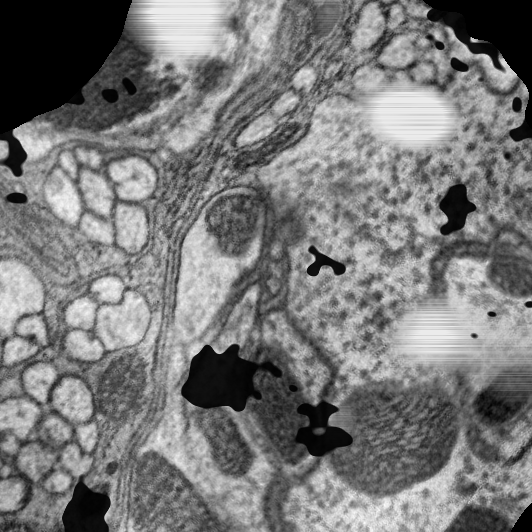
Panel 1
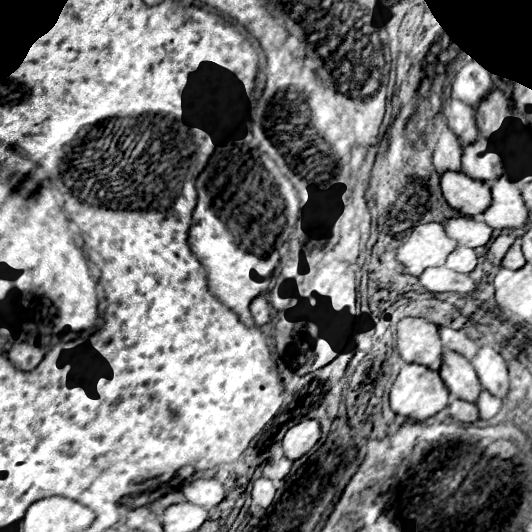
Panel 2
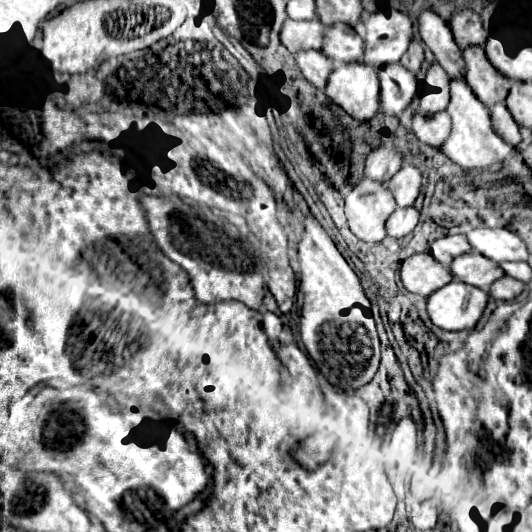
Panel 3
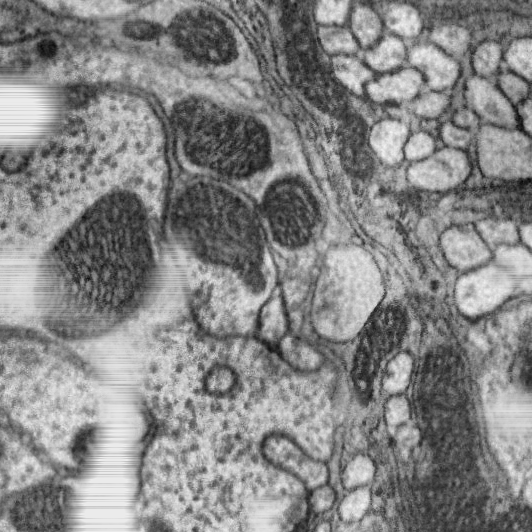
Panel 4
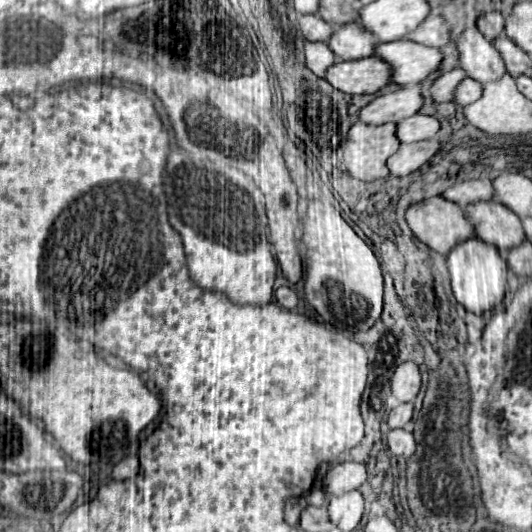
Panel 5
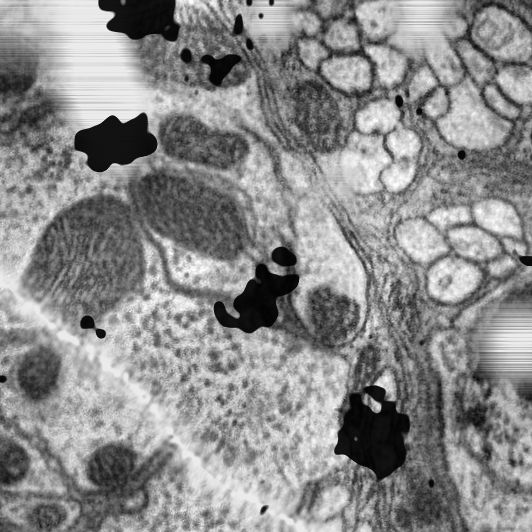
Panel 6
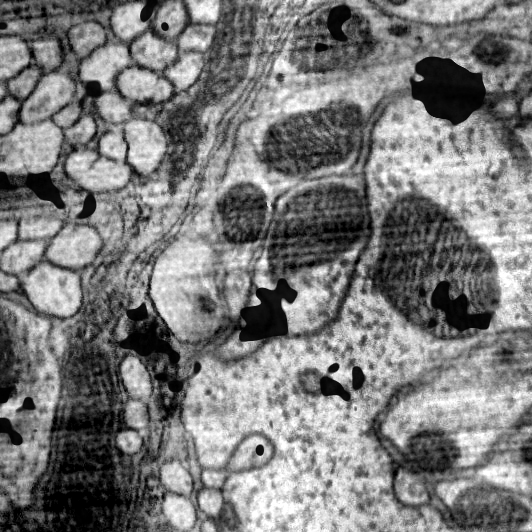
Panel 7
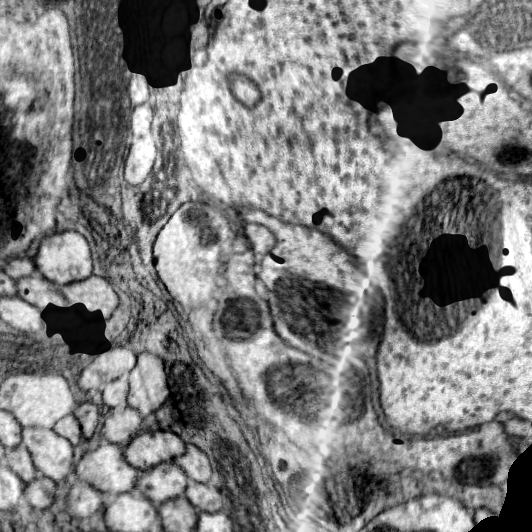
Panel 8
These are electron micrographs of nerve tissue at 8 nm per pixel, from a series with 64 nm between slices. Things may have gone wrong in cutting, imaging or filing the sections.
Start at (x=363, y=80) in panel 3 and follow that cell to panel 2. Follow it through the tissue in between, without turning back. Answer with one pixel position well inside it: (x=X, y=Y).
(x=471, y=198)

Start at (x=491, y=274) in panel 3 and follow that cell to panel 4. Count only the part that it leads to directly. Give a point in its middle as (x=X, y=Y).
(x=514, y=258)

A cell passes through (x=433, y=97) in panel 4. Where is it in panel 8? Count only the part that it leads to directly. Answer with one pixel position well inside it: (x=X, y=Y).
(x=120, y=427)

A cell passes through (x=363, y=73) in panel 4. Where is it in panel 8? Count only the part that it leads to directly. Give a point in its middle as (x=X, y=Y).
(x=196, y=464)

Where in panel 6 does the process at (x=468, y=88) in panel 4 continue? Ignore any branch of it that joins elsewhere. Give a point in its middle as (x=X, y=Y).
(x=438, y=53)

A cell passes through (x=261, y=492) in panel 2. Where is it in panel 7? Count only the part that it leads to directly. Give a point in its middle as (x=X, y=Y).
(x=127, y=441)

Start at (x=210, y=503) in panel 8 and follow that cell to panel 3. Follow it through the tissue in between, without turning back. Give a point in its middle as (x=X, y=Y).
(x=298, y=35)

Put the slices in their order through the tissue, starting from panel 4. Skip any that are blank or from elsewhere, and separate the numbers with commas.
4, 7, 8, 2, 5, 6, 1, 3

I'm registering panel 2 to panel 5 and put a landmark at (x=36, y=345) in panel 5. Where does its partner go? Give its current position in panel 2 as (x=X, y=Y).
(x=26, y=184)

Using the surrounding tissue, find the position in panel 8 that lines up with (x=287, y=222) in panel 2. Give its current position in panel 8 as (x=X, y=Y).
(x=281, y=319)

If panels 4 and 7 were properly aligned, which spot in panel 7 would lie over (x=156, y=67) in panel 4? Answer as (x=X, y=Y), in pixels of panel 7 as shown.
(x=375, y=67)

